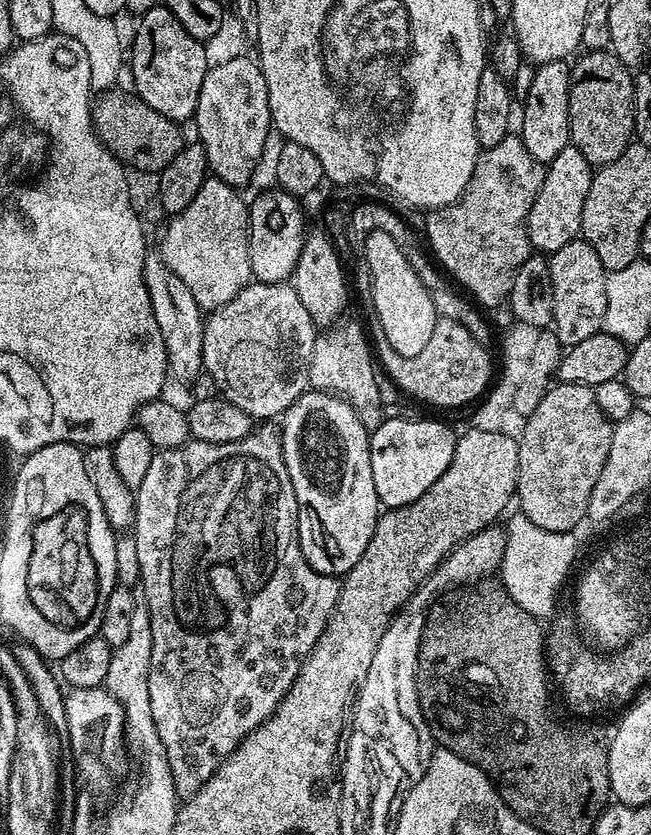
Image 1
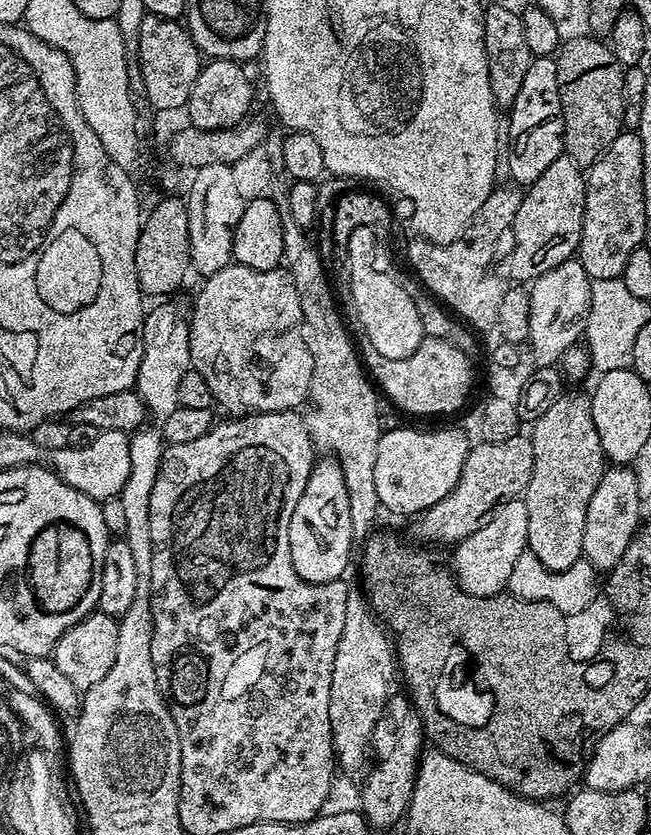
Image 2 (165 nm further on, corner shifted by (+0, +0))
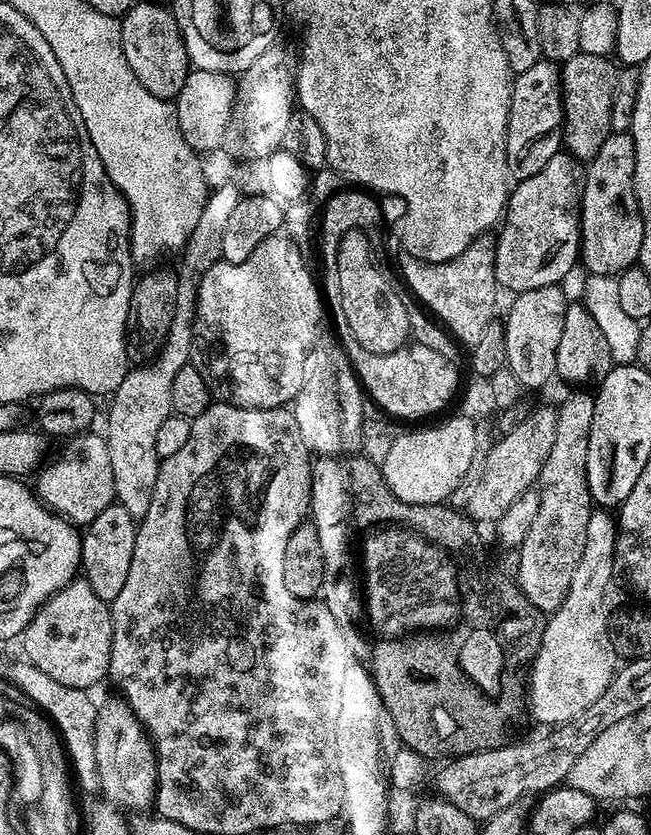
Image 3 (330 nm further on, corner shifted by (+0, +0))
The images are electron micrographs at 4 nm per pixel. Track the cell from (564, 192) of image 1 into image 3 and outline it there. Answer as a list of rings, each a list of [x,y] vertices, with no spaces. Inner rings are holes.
[[[561,150],[554,154],[554,158],[550,158],[550,162],[546,162],[546,166],[542,166],[542,170],[538,170],[538,174],[534,174],[530,178],[519,181],[509,191],[508,194],[508,207],[506,209],[506,224],[508,220],[508,244],[512,247],[512,256],[499,256],[495,257],[496,262],[496,283],[497,285],[506,287],[512,291],[512,294],[519,294],[526,290],[534,290],[542,286],[550,286],[551,284],[559,285],[560,280],[564,280],[572,272],[572,267],[577,267],[580,259],[580,194],[582,191],[582,164],[574,156],[569,156],[567,151]]]

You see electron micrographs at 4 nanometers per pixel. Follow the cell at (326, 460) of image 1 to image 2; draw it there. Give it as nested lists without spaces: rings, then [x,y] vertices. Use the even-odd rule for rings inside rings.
[[[334,458],[324,459],[328,460],[317,459],[313,463],[306,490],[302,490],[298,506],[294,506],[288,527],[290,558],[294,562],[294,570],[298,570],[301,578],[311,584],[325,584],[341,579],[348,568],[348,555],[351,554],[354,543],[346,478],[339,462]]]

